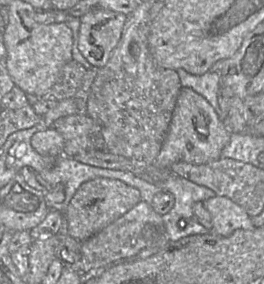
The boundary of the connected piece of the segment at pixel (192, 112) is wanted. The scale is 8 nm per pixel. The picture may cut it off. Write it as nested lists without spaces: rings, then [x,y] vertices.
[[[182,87],[172,113],[168,133],[153,165],[160,170],[169,170],[176,162],[198,165],[217,160],[230,140],[230,134],[204,97],[191,88]]]

